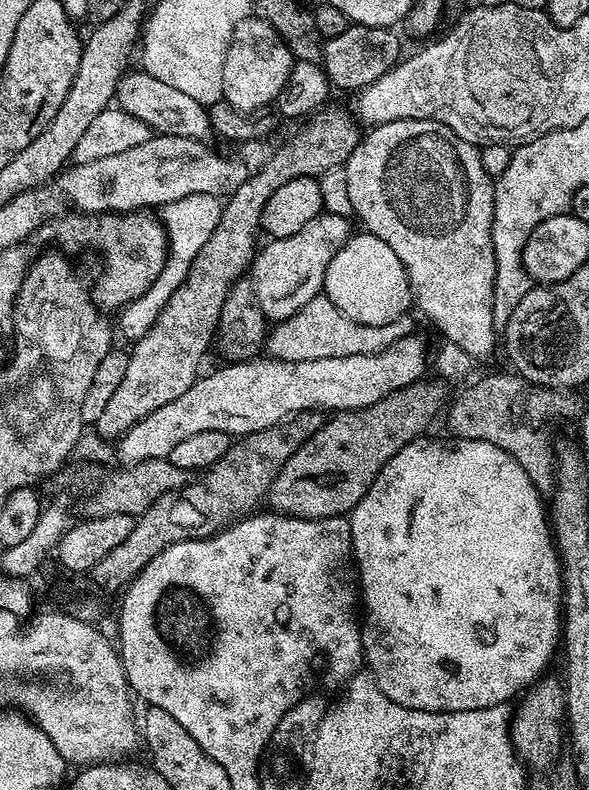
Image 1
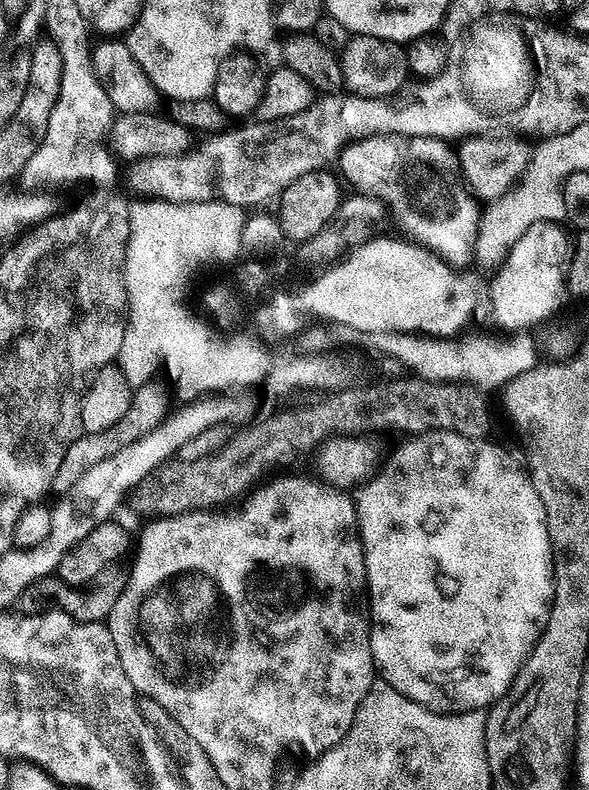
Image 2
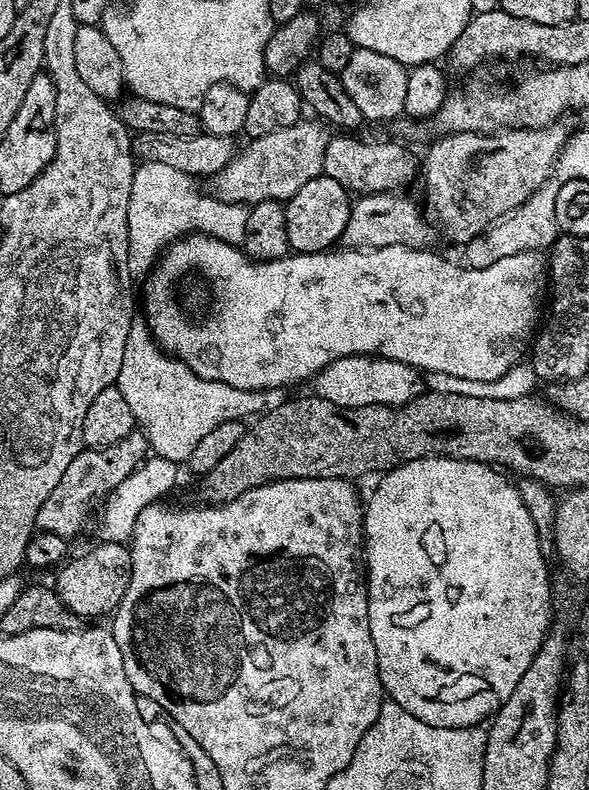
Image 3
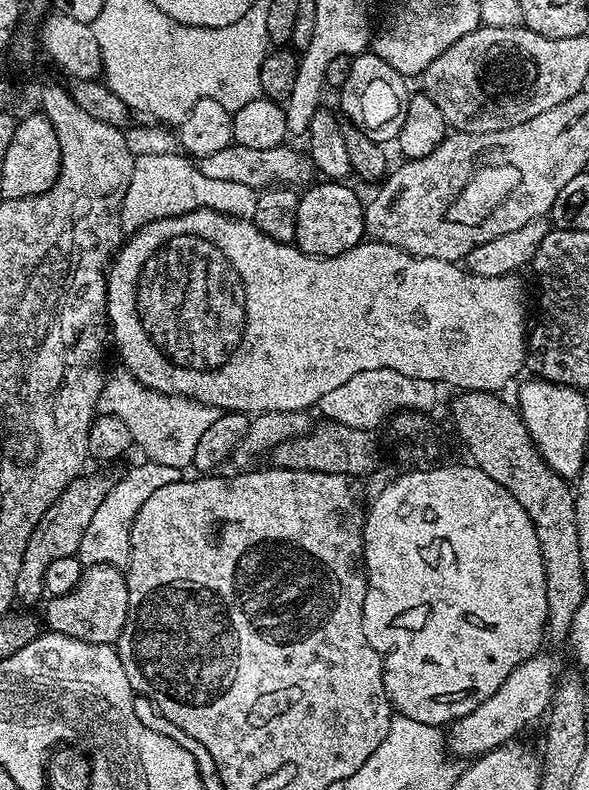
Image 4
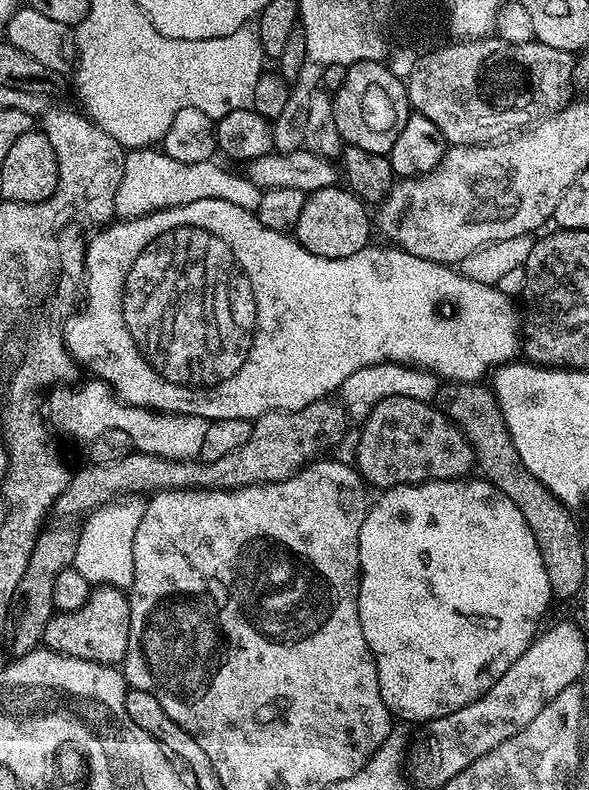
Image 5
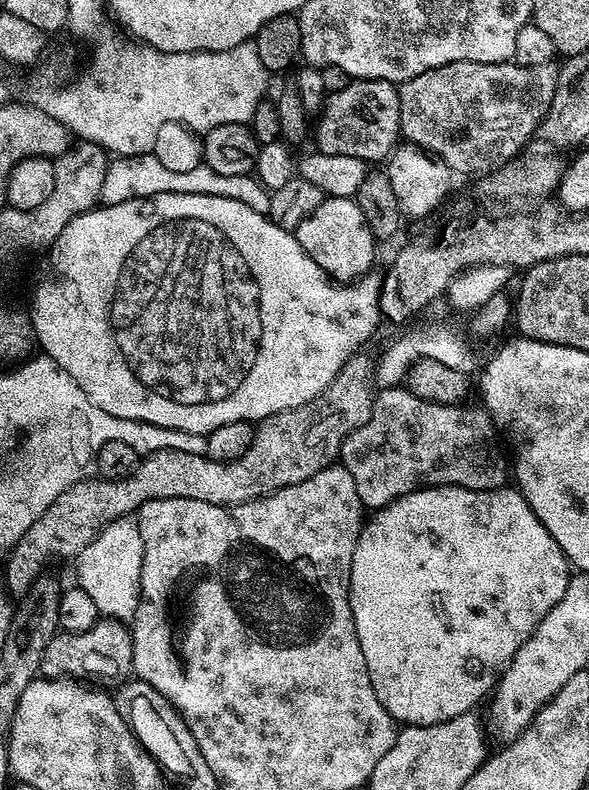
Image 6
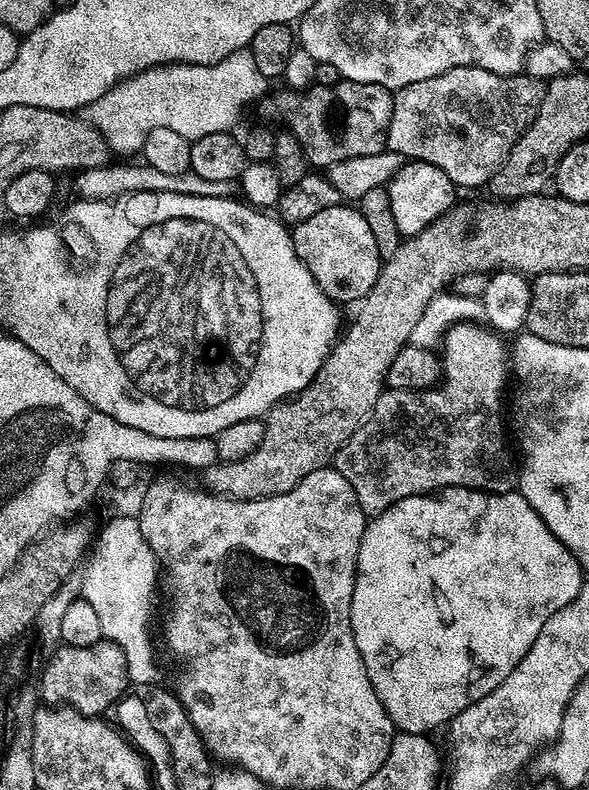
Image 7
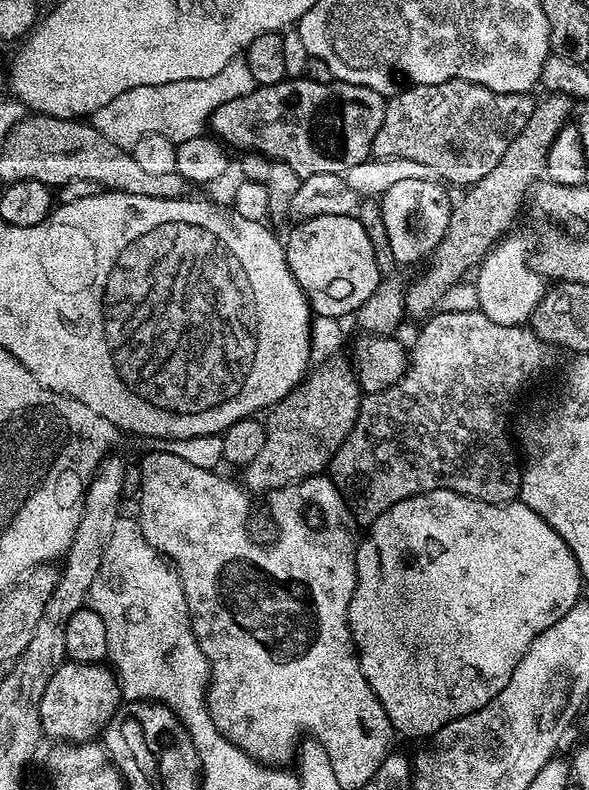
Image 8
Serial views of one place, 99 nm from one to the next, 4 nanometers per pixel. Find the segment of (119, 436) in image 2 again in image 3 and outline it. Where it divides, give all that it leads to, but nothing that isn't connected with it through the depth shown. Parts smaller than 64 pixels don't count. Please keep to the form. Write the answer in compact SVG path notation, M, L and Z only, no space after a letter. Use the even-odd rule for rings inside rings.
M139 430L126 434L126 438L121 438L105 448L85 447L70 462L70 466L66 466L66 472L62 474L62 478L54 486L54 490L50 490L50 496L46 498L46 502L42 502L35 527L42 532L72 538L72 535L83 526L92 503L96 499L99 501L107 497L108 493L114 491L118 482L122 482L122 478L126 478L133 472L145 460L149 452L148 440Z

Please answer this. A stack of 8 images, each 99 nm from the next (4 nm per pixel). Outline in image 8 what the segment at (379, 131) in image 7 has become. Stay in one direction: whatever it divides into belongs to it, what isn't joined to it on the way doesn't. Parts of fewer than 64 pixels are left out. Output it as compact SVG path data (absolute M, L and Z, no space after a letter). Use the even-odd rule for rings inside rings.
M286 78L277 84L259 85L250 94L218 106L218 110L214 110L212 114L210 128L225 145L233 149L240 148L244 152L262 152L271 160L292 167L302 178L327 172L347 174L350 166L358 166L358 162L372 156L374 134L378 134L382 126L385 103L385 97L381 93L366 86L343 84L338 79L333 79L330 84L323 84L307 78Z

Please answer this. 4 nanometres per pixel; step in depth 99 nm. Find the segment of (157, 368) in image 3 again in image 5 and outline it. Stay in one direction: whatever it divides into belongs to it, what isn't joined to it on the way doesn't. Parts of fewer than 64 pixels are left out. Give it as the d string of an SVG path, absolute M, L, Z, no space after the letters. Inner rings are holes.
M95 378L89 381L89 384L84 384L81 388L56 386L51 389L53 392L48 400L48 408L52 411L54 427L77 436L81 442L93 440L104 431L117 428L126 430L132 439L133 449L141 452L171 460L194 460L199 457L209 421L197 416L176 416L173 412L153 412L150 408L126 404L107 384Z

